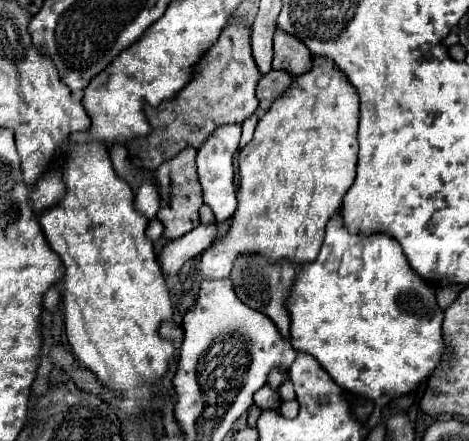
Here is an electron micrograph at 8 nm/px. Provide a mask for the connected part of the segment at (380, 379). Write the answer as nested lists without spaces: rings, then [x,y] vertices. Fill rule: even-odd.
[[[339,212],[327,222],[327,234],[319,256],[313,262],[299,264],[285,308],[291,316],[293,350],[311,354],[337,386],[373,400],[377,408],[387,404],[391,398],[415,390],[421,380],[439,368],[445,354],[441,334],[443,310],[435,302],[433,286],[413,272],[395,238],[383,232],[373,232],[367,236],[361,232],[349,232]],[[353,246],[361,246],[363,264],[357,272],[343,276],[339,274],[339,266],[343,254]]]

